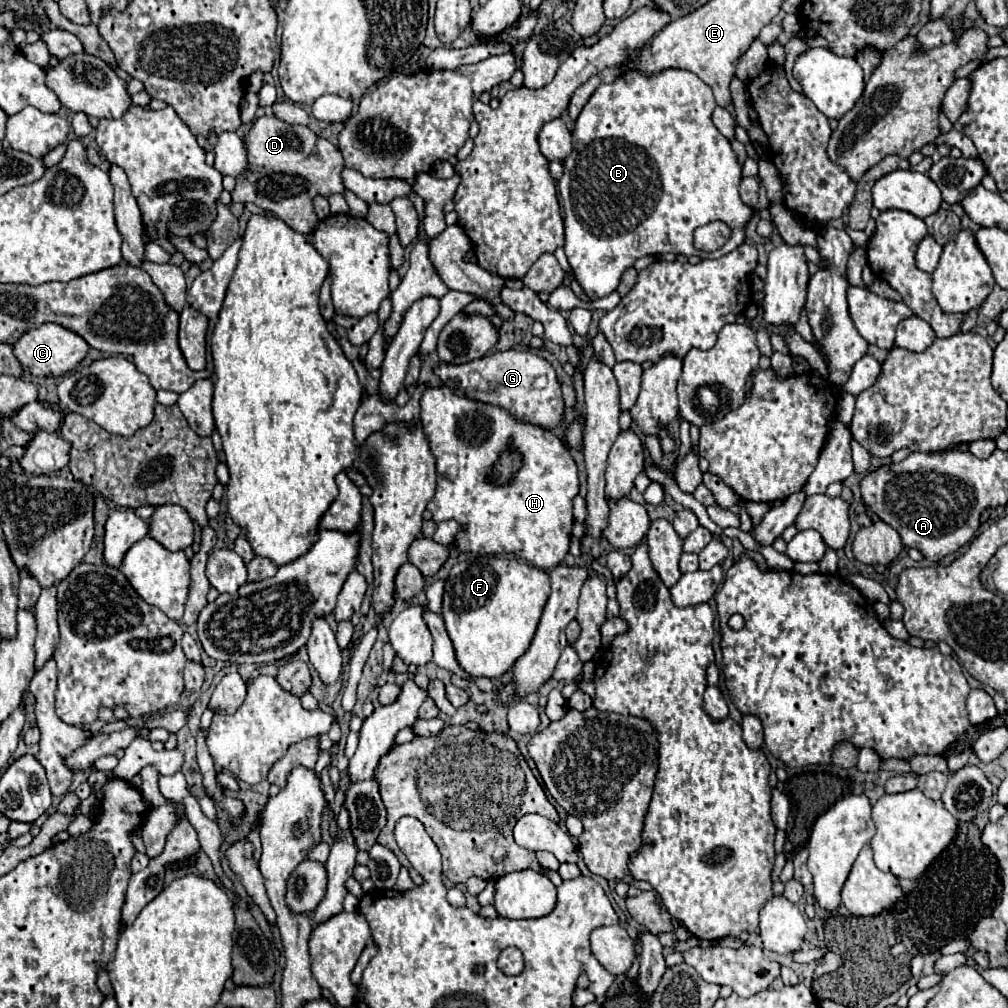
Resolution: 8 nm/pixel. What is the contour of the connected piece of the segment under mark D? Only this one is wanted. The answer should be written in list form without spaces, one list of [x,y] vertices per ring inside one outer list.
[[[264,115],[254,121],[246,137],[246,149],[250,167],[236,177],[236,189],[232,191],[234,203],[254,203],[268,209],[298,233],[310,233],[316,227],[312,205],[316,195],[330,197],[334,193],[344,195],[346,191],[342,181],[344,157],[340,149],[304,125],[290,125],[278,117]]]

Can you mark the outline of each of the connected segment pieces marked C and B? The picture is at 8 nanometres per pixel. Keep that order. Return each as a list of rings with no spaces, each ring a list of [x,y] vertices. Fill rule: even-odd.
[[[44,323],[38,329],[26,331],[14,345],[14,355],[18,357],[24,371],[36,377],[60,377],[72,371],[88,353],[88,343],[70,329],[64,329],[56,323]]]
[[[664,69],[656,75],[642,75],[638,71],[624,71],[612,85],[600,85],[594,95],[588,99],[588,103],[584,105],[584,109],[580,111],[576,123],[574,123],[574,131],[572,131],[572,143],[574,149],[568,155],[568,159],[564,161],[564,175],[558,181],[560,187],[560,195],[562,195],[562,205],[564,205],[564,249],[566,249],[566,257],[576,273],[576,281],[580,283],[580,287],[584,289],[584,293],[590,299],[600,299],[612,291],[616,291],[622,273],[634,265],[636,259],[640,257],[648,257],[648,255],[660,255],[660,253],[674,253],[674,255],[698,255],[702,259],[718,259],[730,251],[734,251],[736,247],[740,247],[744,243],[744,225],[750,221],[752,217],[752,209],[748,205],[742,203],[742,199],[738,197],[738,185],[742,181],[742,167],[736,161],[736,155],[730,147],[730,141],[714,127],[712,123],[712,111],[716,109],[716,101],[712,95],[712,89],[694,73],[690,71],[682,71],[682,69]],[[710,221],[722,221],[730,227],[732,235],[728,239],[728,243],[714,251],[714,253],[704,253],[694,249],[694,231],[702,225],[708,225]]]

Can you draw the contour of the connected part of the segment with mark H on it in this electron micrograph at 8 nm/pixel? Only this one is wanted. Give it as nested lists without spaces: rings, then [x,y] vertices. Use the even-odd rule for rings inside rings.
[[[440,385],[440,387],[430,387],[422,401],[420,401],[420,419],[422,419],[422,429],[424,429],[424,435],[428,439],[428,445],[430,445],[430,451],[436,459],[436,471],[438,475],[446,473],[448,477],[438,477],[438,483],[436,483],[436,495],[430,499],[428,503],[428,511],[432,513],[432,519],[436,523],[442,523],[442,521],[448,521],[448,519],[456,519],[462,527],[466,527],[466,531],[458,531],[456,535],[456,547],[462,551],[462,553],[480,553],[480,555],[508,555],[508,553],[514,553],[518,559],[530,563],[530,565],[536,565],[540,569],[552,569],[556,565],[560,565],[568,553],[568,547],[570,547],[570,531],[572,531],[572,523],[574,523],[574,517],[572,517],[572,499],[578,495],[578,467],[572,459],[572,455],[568,453],[568,449],[564,447],[564,443],[548,429],[542,429],[542,427],[536,427],[536,425],[530,425],[530,423],[520,423],[516,421],[514,417],[510,417],[504,409],[496,407],[496,405],[486,405],[486,403],[480,403],[480,401],[472,401],[464,395],[454,395],[452,393],[452,387],[448,385]],[[508,443],[514,445],[514,449],[518,453],[522,453],[522,459],[524,459],[524,465],[520,467],[520,471],[514,475],[512,483],[510,485],[494,485],[490,481],[490,471],[494,467],[494,463],[498,461],[500,453],[508,447]]]

